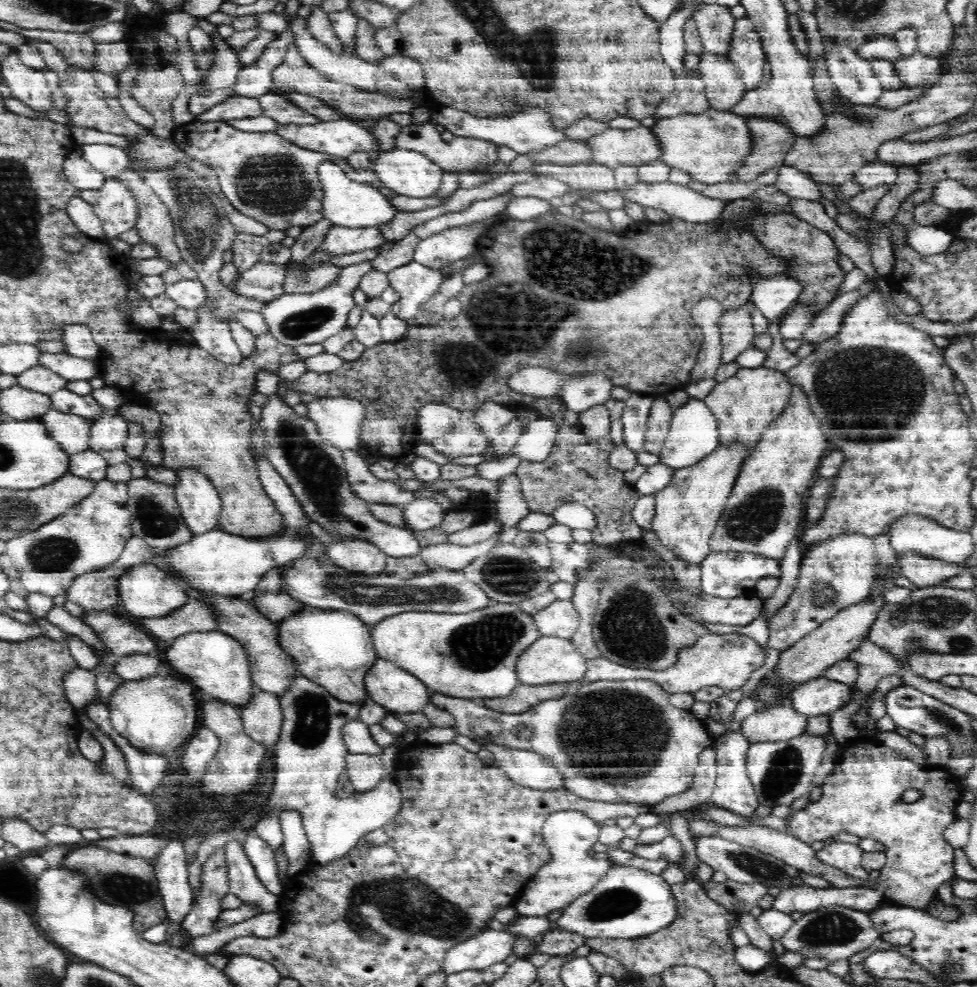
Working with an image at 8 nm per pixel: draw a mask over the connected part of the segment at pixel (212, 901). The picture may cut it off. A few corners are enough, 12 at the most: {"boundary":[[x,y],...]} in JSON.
{"boundary":[[225,849],[203,863],[201,887],[181,928],[191,940],[219,931],[230,892]]}

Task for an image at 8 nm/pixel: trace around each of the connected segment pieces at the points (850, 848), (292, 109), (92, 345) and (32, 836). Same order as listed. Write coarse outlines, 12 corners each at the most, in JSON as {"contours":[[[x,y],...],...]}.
{"contours":[[[834,841],[816,852],[848,877],[868,879],[858,844]],[[269,91],[257,97],[261,114],[277,124],[317,123],[289,98]],[[86,323],[63,326],[67,354],[97,362],[102,351]],[[3,820],[1,838],[32,853],[50,843],[24,820]]]}

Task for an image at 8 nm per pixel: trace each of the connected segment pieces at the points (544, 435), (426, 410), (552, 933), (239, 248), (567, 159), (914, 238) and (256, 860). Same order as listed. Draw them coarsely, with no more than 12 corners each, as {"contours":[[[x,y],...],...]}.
{"contours":[[[528,426],[509,453],[521,460],[546,460],[557,433]],[[426,404],[417,416],[416,437],[431,443],[463,417],[446,404]],[[550,924],[537,952],[568,956],[586,937]],[[286,230],[266,236],[238,234],[231,249],[238,275],[260,261],[266,246],[282,243]],[[561,140],[532,151],[535,162],[556,166],[593,162],[585,141]],[[918,224],[908,245],[920,254],[938,254],[955,237],[946,230]],[[255,836],[244,852],[268,892],[279,896],[283,885],[275,854]]]}

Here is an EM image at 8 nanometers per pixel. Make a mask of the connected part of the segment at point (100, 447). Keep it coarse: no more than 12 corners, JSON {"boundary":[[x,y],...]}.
{"boundary":[[104,415],[90,428],[88,450],[122,448],[128,419]]}

